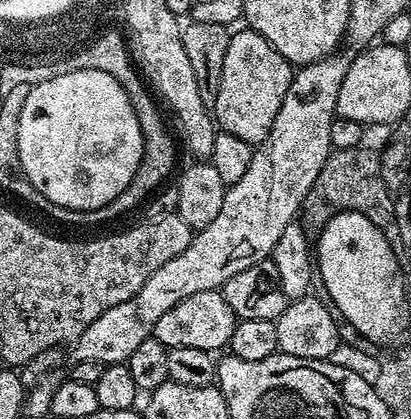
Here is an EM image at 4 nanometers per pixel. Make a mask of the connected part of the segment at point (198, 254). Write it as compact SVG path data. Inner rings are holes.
M334 53L325 59L296 68L287 89L287 97L283 97L283 105L279 113L275 113L275 125L271 125L271 133L264 141L256 144L251 165L247 165L247 173L243 173L239 181L228 184L223 209L219 209L215 221L196 232L191 245L187 245L187 249L183 249L179 257L171 257L171 261L159 265L159 269L155 269L155 273L151 273L151 277L143 281L143 289L139 289L135 297L123 301L123 305L115 305L115 309L107 309L107 313L99 313L99 317L91 321L91 325L87 325L87 329L83 329L83 333L72 344L73 363L99 361L106 365L128 364L131 353L135 353L135 348L152 336L155 321L159 321L159 317L163 317L163 313L167 313L171 305L183 301L183 297L191 297L191 293L224 288L226 281L235 277L235 273L243 273L243 269L251 269L251 265L272 256L279 237L283 237L283 229L287 229L287 225L298 218L311 185L315 185L315 177L319 177L331 154L331 125L337 115L339 85L343 85L343 77L347 77L350 60L348 54L341 54Z

